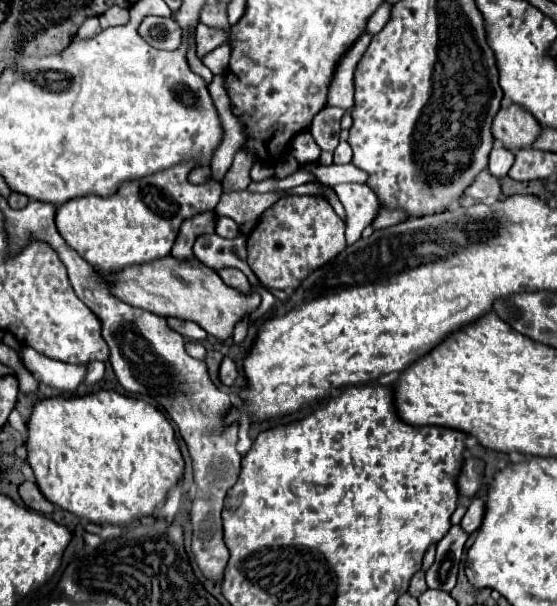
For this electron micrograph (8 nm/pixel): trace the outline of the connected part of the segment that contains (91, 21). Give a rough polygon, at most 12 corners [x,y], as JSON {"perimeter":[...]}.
{"perimeter":[[89,17],[77,31],[79,39],[93,37],[102,30],[97,17]]}

